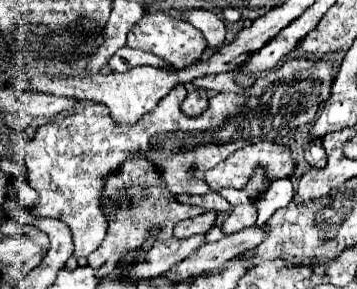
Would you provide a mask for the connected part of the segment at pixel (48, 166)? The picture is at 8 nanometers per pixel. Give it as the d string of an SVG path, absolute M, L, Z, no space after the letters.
M291 57L291 59L283 61L277 69L257 77L253 81L253 85L245 89L245 93L215 93L209 99L209 109L205 113L201 113L199 117L185 117L181 113L179 107L181 107L183 97L187 95L187 89L185 89L185 85L175 85L171 89L171 93L167 93L161 99L161 103L157 103L149 113L145 113L145 117L141 117L135 125L117 125L113 121L109 109L105 109L105 105L101 105L101 103L91 103L65 119L45 123L43 127L37 129L35 137L31 141L27 141L17 153L17 159L21 163L25 163L25 167L27 167L29 185L37 191L37 201L27 211L37 219L53 217L53 219L67 223L73 233L75 259L87 257L101 245L101 241L107 233L107 217L103 215L101 203L99 203L99 197L103 191L103 181L109 177L111 171L119 169L123 165L123 161L127 161L131 155L139 153L143 157L147 157L161 171L161 177L167 183L167 189L173 191L175 195L205 195L205 193L209 193L209 187L203 181L205 171L209 171L217 163L225 161L229 157L229 153L243 149L247 145L259 143L259 141L281 141L283 135L289 135L293 129L297 129L301 125L309 125L315 119L317 109L325 101L329 101L331 83L333 83L333 77L337 75L337 69L339 69L339 65L333 65L323 59L309 61L309 59Z

